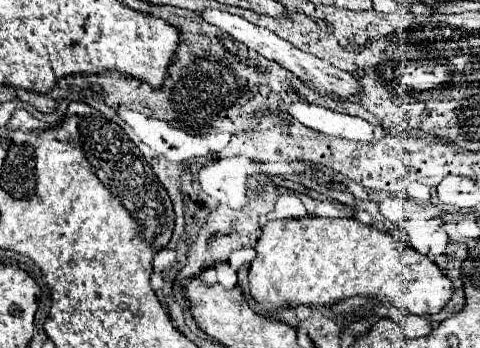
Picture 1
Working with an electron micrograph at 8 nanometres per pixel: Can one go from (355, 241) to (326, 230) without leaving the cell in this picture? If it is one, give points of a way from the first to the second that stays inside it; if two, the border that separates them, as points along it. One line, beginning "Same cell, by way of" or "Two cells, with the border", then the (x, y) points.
Same cell, by way of (340, 234)

